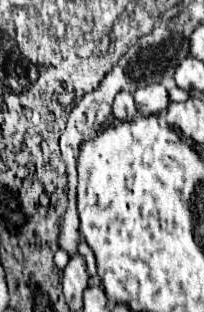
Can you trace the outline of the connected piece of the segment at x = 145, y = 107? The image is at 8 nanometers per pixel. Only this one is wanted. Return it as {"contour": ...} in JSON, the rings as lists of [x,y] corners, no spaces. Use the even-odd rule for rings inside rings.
{"contour":[[[148,84],[146,88],[138,88],[134,92],[134,102],[140,114],[150,116],[150,114],[160,114],[168,108],[168,92],[162,84]]]}

